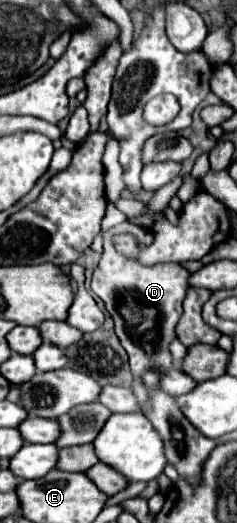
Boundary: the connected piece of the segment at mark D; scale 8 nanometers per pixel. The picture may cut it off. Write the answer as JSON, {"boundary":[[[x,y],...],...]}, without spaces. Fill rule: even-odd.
{"boundary":[[[122,222],[102,234],[104,240],[104,254],[92,272],[90,290],[104,302],[106,310],[114,318],[116,336],[120,338],[124,350],[130,356],[130,368],[134,376],[142,376],[146,370],[154,368],[162,374],[166,374],[172,368],[172,354],[170,354],[170,342],[176,340],[176,324],[182,316],[182,302],[188,290],[188,278],[190,272],[182,264],[156,264],[156,266],[142,266],[130,258],[124,258],[118,254],[112,246],[112,236],[116,232],[132,232],[142,244],[152,242],[152,230],[136,226],[132,222]],[[120,296],[128,298],[128,302],[134,304],[134,314],[138,320],[142,320],[142,326],[128,324],[126,318],[120,312]]]}

